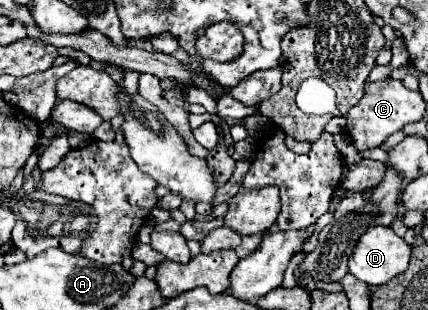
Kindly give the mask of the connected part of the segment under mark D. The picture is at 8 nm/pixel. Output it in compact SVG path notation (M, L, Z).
M373 226L361 236L357 246L353 248L349 256L349 272L365 284L381 286L381 284L387 284L391 278L399 276L401 272L405 272L409 266L409 260L411 260L411 246L403 238L399 238L393 232L393 228Z

